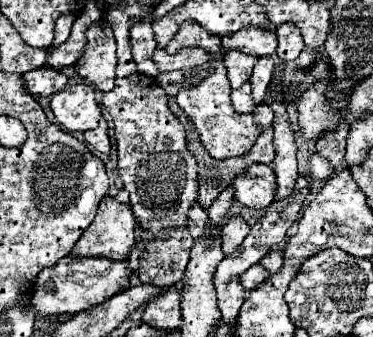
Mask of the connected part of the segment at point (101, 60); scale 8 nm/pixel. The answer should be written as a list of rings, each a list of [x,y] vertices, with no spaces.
[[[99,22],[87,30],[87,40],[87,48],[77,60],[75,70],[101,92],[109,92],[115,86],[115,36],[105,22]]]

